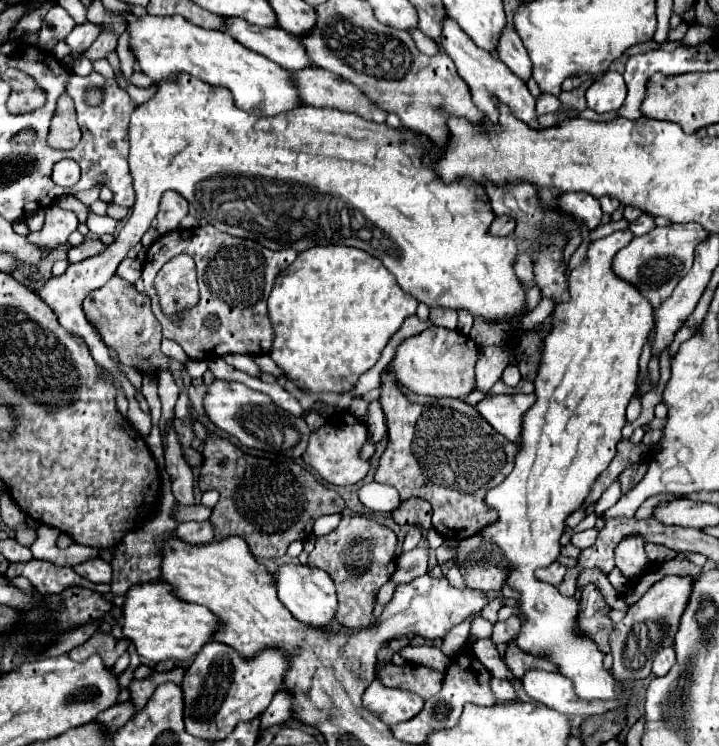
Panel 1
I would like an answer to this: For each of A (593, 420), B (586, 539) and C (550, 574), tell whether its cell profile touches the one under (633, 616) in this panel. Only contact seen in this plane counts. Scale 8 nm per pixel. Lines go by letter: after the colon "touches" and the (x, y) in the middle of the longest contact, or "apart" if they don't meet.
A: touches (620, 678)
B: apart
C: apart

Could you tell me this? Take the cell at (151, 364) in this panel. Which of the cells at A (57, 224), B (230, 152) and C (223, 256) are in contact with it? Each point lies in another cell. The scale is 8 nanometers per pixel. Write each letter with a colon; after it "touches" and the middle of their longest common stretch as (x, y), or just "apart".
A: apart
B: touches (85, 298)
C: touches (151, 307)

